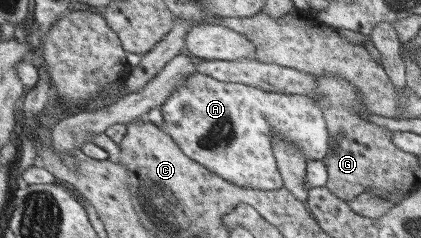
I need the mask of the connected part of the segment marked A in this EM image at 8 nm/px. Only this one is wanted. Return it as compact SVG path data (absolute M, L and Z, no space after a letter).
M197 72L182 80L170 97L160 106L163 117L163 130L169 134L181 148L186 157L193 158L207 170L225 178L234 185L248 189L272 191L282 189L285 180L277 170L271 150L271 135L278 134L283 140L292 142L308 160L320 160L328 148L327 118L322 107L312 98L294 93L270 93L257 86L247 86L236 82L217 81L206 74Z

